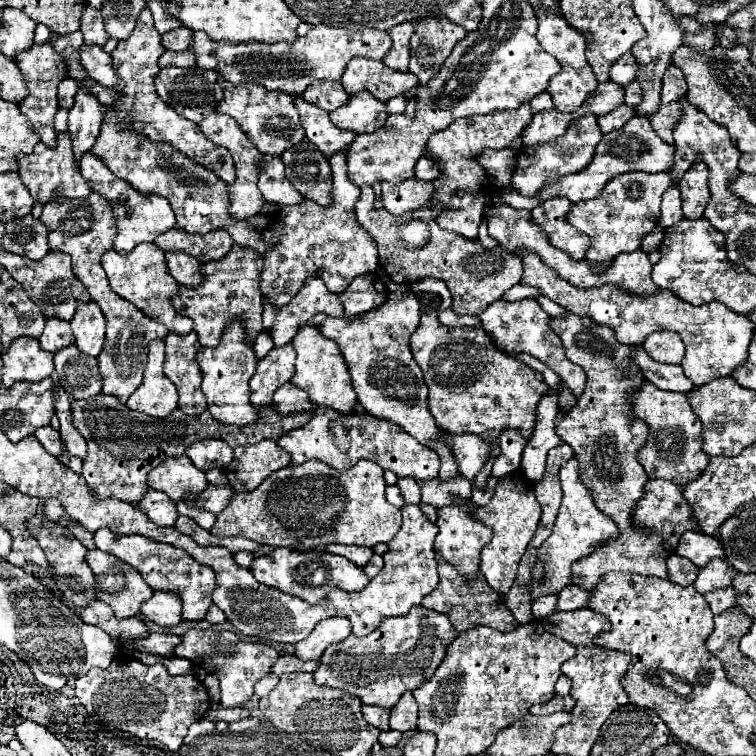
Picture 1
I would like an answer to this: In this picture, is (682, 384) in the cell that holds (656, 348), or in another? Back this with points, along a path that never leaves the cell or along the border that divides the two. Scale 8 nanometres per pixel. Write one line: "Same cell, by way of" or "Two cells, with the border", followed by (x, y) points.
Two cells, with the border (642, 346), (645, 352), (657, 362), (681, 365)

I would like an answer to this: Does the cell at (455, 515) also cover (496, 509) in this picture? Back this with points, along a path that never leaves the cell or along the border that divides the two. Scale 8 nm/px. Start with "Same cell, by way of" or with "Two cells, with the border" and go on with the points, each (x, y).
Two cells, with the border (469, 508), (469, 512), (476, 519), (490, 526), (493, 531), (491, 541), (481, 550), (480, 572)

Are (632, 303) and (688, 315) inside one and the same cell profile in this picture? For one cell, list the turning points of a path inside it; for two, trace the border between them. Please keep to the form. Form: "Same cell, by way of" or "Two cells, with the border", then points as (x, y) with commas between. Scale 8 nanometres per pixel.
Same cell, by way of (637, 307)

